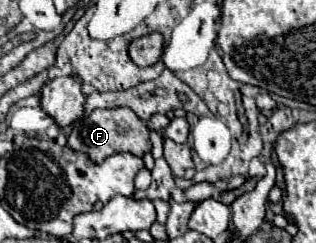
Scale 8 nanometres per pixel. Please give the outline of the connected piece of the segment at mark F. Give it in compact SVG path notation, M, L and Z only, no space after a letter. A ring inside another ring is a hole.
M115 107L115 109L95 109L89 117L77 119L71 125L69 147L85 153L87 157L91 157L91 161L101 163L103 159L115 153L131 153L135 157L143 157L147 151L151 151L151 141L149 129L129 107Z

